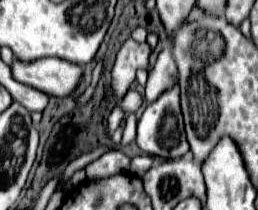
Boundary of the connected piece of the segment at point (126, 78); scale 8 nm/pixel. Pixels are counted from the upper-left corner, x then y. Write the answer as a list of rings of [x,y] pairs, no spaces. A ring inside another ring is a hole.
[[[128,38],[124,42],[124,46],[120,48],[120,52],[116,56],[116,64],[112,68],[112,88],[118,98],[122,98],[126,94],[126,90],[130,88],[130,84],[134,82],[136,70],[148,66],[150,54],[152,54],[152,50],[148,44],[132,42],[132,38]]]

